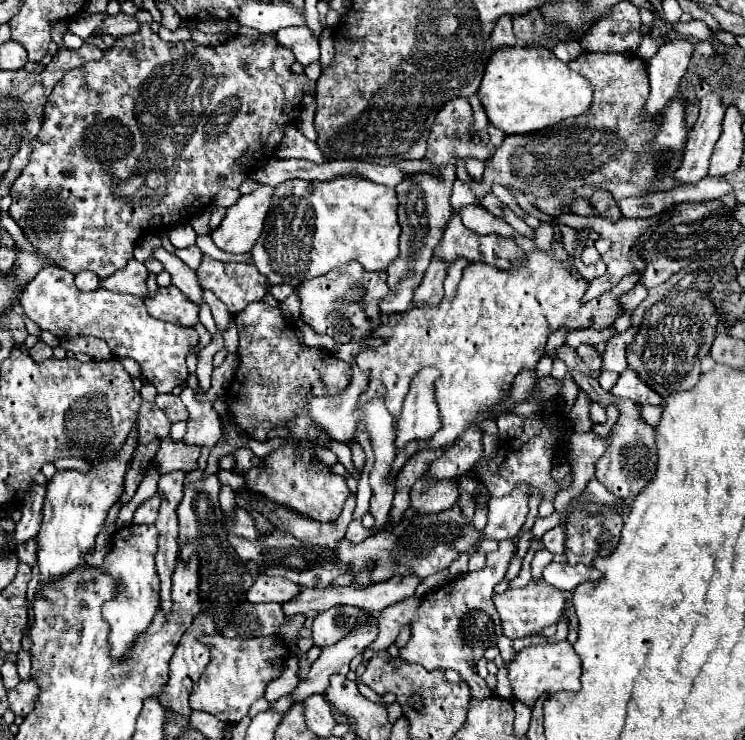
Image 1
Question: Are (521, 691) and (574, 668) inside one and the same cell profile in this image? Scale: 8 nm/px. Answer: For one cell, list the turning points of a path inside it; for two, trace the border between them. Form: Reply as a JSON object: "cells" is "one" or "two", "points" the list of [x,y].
{"cells":"one","points":[[533,677],[549,675]]}

